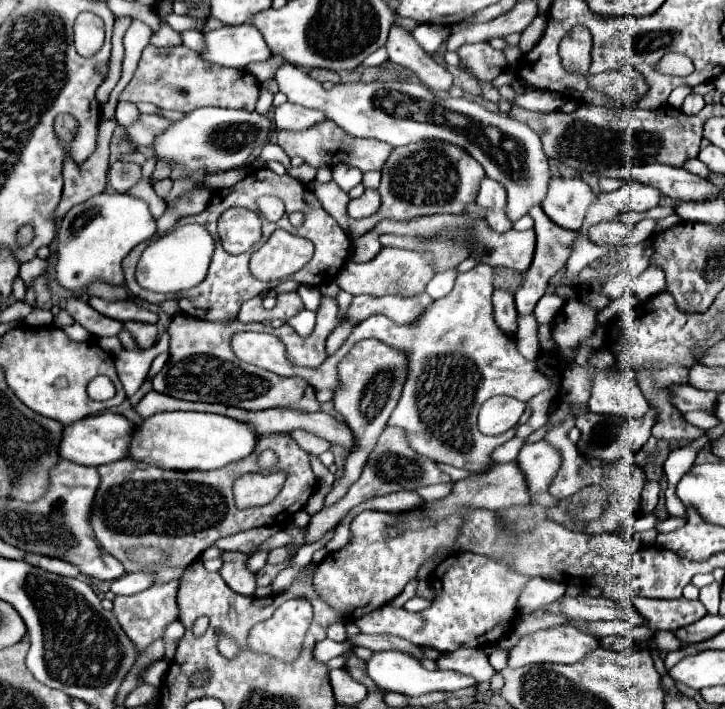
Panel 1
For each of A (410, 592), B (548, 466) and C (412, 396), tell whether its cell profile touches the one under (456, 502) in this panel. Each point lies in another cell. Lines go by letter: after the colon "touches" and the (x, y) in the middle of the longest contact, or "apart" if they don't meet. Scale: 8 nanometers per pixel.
A: touches (401, 591)
B: touches (524, 477)
C: touches (485, 472)

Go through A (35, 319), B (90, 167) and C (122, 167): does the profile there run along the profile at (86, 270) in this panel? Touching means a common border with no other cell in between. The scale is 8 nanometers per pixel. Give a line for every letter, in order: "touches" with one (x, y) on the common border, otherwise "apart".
A: apart
B: touches (82, 201)
C: touches (119, 191)

